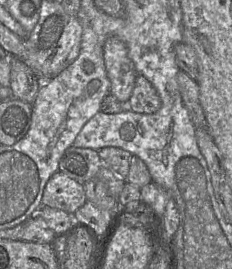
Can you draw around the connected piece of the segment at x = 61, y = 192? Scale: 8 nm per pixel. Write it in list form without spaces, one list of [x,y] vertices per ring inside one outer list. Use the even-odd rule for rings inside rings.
[[[59,170],[47,181],[42,206],[65,211],[73,215],[87,202],[84,185]]]

